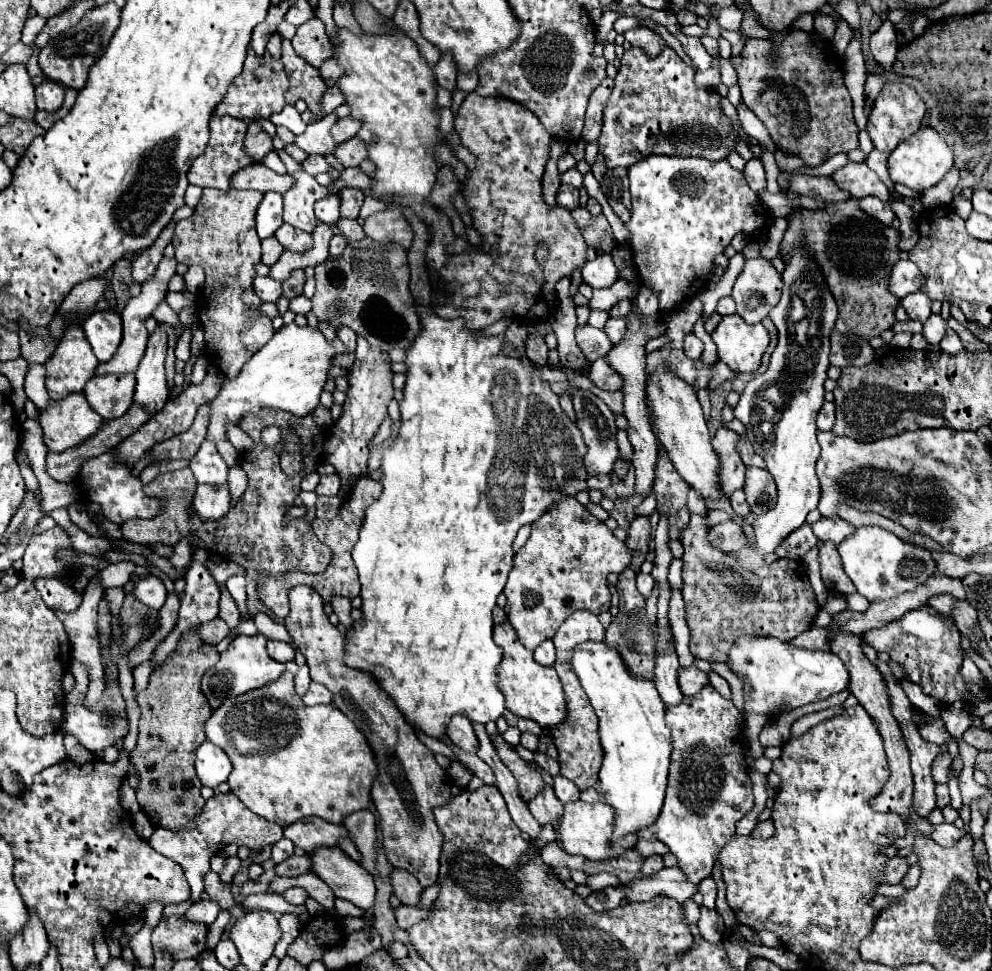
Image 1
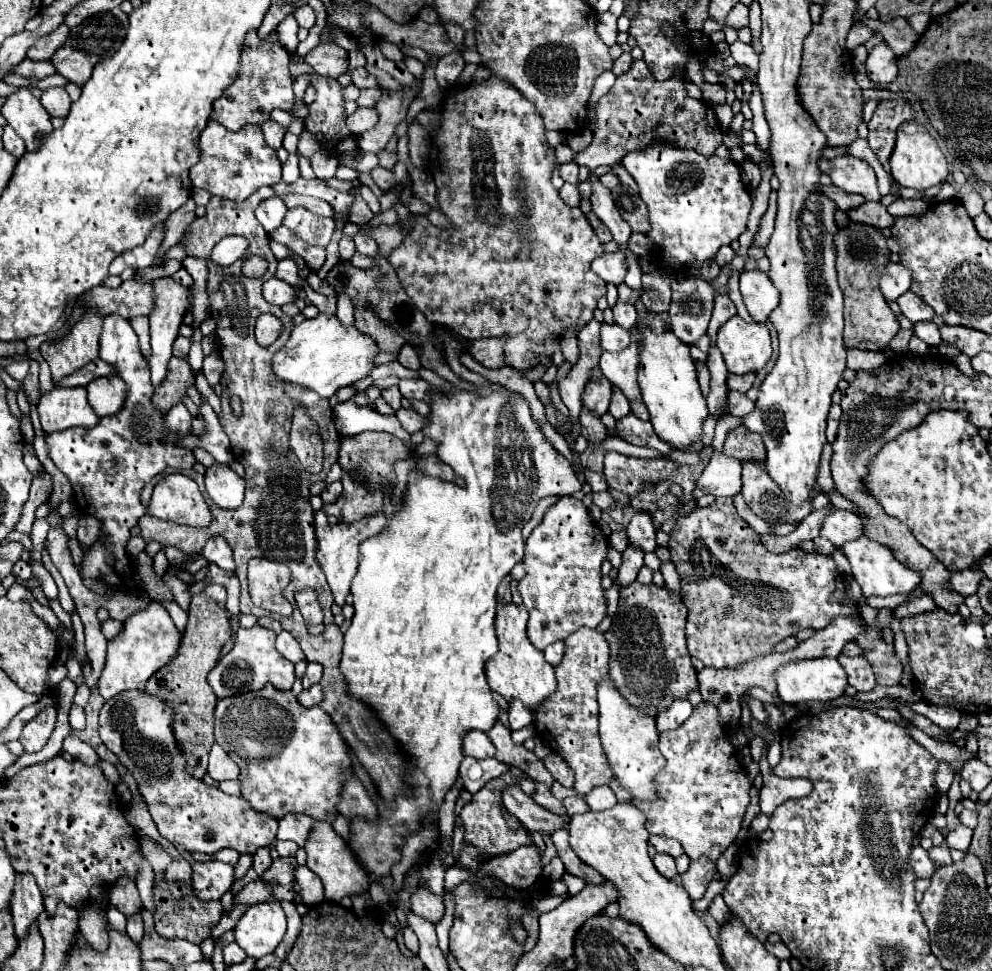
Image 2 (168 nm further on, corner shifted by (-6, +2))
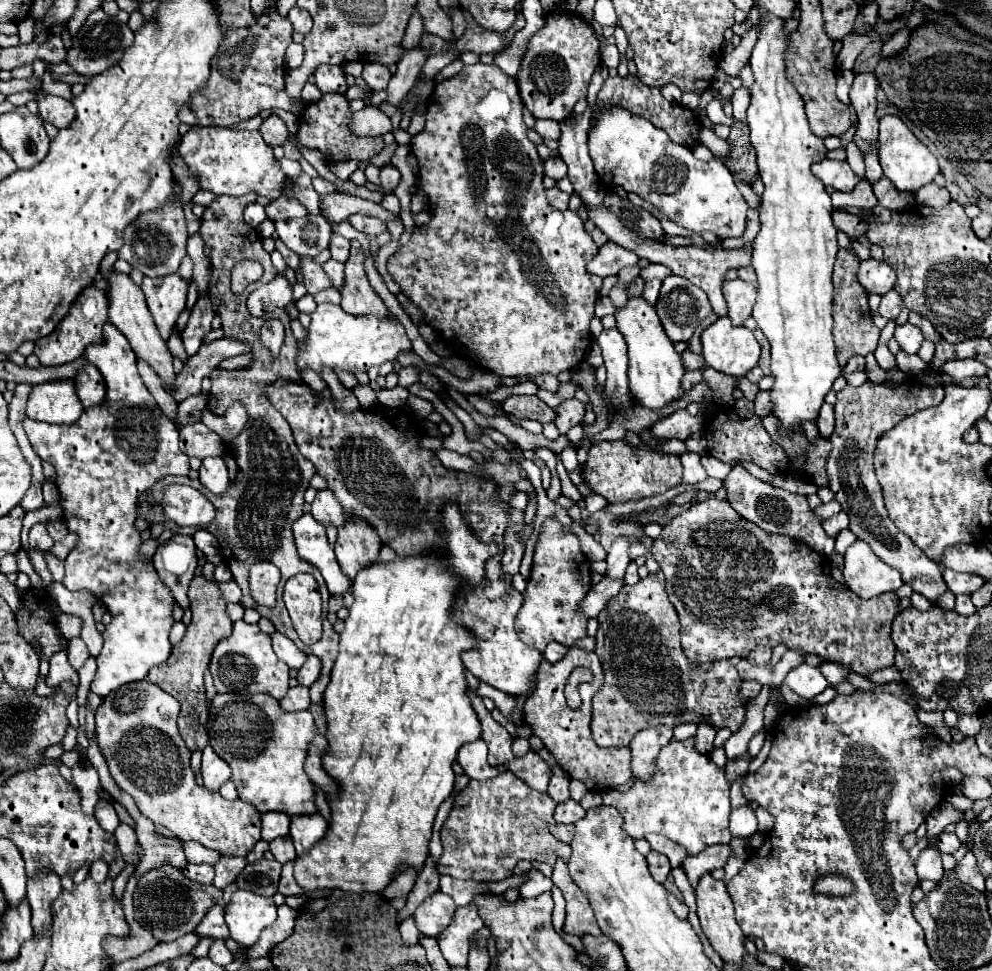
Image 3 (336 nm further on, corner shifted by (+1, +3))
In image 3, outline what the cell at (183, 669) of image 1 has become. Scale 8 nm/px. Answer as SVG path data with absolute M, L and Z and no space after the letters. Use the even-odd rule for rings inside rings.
M194 576L188 590L188 598L190 598L192 622L188 624L182 642L172 648L172 654L164 664L154 666L148 672L146 680L160 686L162 690L166 690L170 696L174 696L180 702L178 730L180 730L182 740L190 748L190 752L196 752L196 750L204 750L204 746L208 744L208 734L206 734L208 702L206 702L206 692L204 692L204 670L208 668L208 662L216 644L222 638L230 636L232 620L226 614L226 600L222 598L216 582L208 582L204 576Z

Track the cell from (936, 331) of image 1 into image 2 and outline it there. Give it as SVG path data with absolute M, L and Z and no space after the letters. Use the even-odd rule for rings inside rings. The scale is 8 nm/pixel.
M919 321L919 323L913 327L913 335L917 335L921 341L925 341L925 343L931 345L931 347L941 343L939 329L937 329L935 323L931 323L931 321Z

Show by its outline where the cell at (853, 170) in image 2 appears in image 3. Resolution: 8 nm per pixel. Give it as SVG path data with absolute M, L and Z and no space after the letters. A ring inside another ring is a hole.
M824 158L822 162L816 162L812 166L812 172L816 178L824 182L824 186L832 186L834 190L842 190L842 192L852 190L860 182L860 178L856 176L856 172L850 168L846 160Z

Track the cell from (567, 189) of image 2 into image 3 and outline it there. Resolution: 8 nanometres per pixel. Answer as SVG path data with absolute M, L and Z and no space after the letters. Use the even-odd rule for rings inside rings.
M550 188L548 192L546 192L546 198L548 198L548 202L550 202L550 206L554 206L554 208L558 208L558 210L566 210L568 208L568 194L564 194L560 188Z

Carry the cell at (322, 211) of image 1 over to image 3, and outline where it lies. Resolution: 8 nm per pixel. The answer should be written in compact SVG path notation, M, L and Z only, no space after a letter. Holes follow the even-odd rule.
M280 196L274 202L266 206L266 214L270 220L276 218L298 218L298 216L308 216L308 210L302 202L298 202L294 196Z

